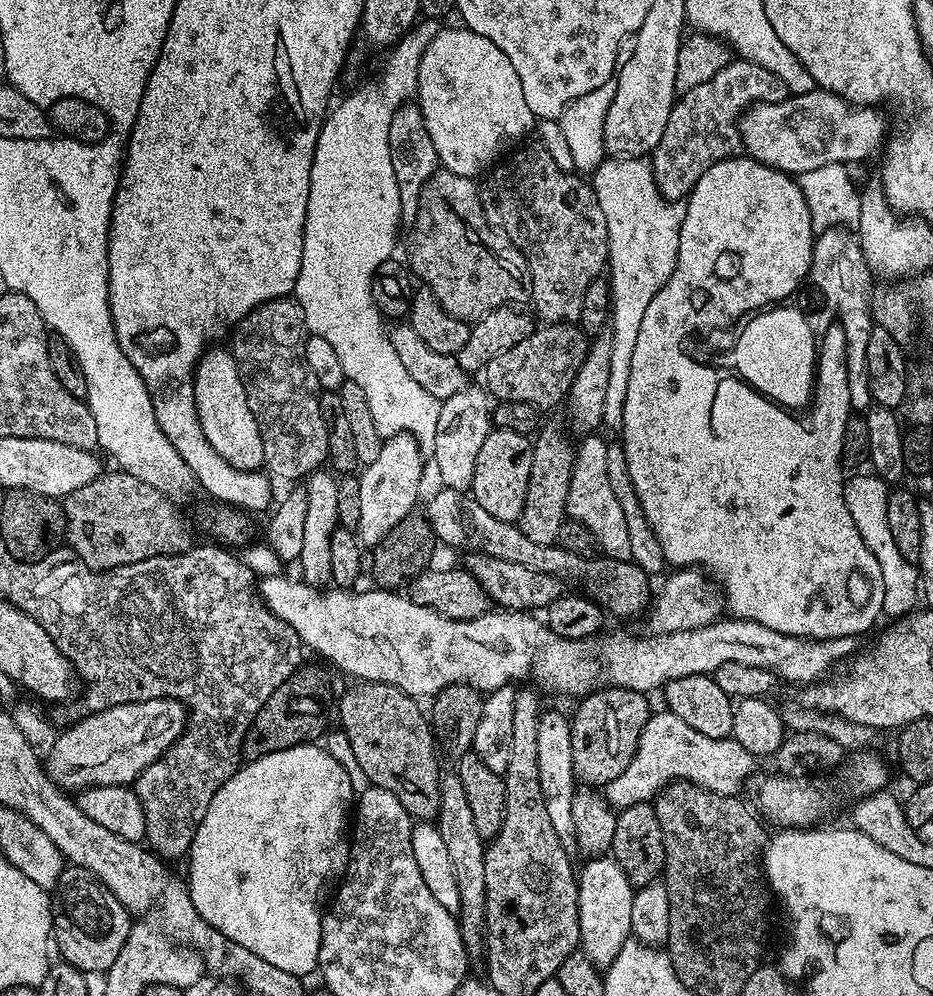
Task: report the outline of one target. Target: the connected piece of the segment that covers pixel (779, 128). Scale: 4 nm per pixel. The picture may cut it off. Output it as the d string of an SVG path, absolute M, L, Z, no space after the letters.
M817 90L815 92L807 92L806 94L792 94L788 99L782 102L770 102L769 104L757 104L754 110L749 110L740 117L738 123L740 125L740 139L742 141L742 148L747 155L751 156L753 160L758 160L763 164L776 168L780 172L787 172L789 174L799 174L806 170L818 170L818 166L826 166L827 164L842 164L851 166L857 162L867 161L867 156L872 156L881 151L882 145L885 143L886 135L884 136L884 116L880 113L881 109L876 106L857 106L848 103L840 96L835 96L833 92L825 92Z

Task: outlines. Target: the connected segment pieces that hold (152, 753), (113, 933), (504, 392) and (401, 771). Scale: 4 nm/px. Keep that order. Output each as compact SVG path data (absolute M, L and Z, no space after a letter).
M167 696L110 706L106 710L90 712L81 717L77 724L70 725L65 732L63 729L57 735L54 746L48 751L43 761L48 777L69 794L79 794L86 788L98 786L135 785L142 770L146 770L146 766L150 766L164 754L164 751L182 735L184 726L188 722L188 713L184 705L179 700L168 699Z
M65 867L54 889L51 935L55 951L56 948L60 951L59 959L63 963L72 964L85 974L93 974L92 972L107 973L108 968L114 966L114 958L118 958L118 950L122 950L132 925L133 921L130 919L128 909L122 906L122 902L118 902L118 898L114 898L114 894L94 873L85 868Z
M575 323L544 324L537 327L526 338L522 338L522 342L510 346L510 350L502 350L502 354L498 354L498 358L490 358L490 362L482 369L482 377L484 376L485 380L483 383L497 401L505 404L522 402L532 404L537 410L552 408L559 400L561 403L567 397L575 375L578 374L579 368L588 354L589 345L589 337Z
M371 682L353 683L353 688L348 688L338 696L338 716L340 724L344 727L344 736L348 739L348 748L356 759L362 775L368 779L367 783L374 788L385 788L402 802L409 816L428 822L440 815L440 777L442 767L436 757L438 737L430 723L429 717L419 708L413 697L406 695L389 684L374 684Z

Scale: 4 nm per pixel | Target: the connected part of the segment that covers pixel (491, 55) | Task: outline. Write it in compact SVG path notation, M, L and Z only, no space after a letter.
M463 26L441 27L434 42L426 46L426 54L422 54L422 66L418 66L418 86L414 100L425 119L426 131L434 142L439 167L445 172L479 177L513 147L511 144L519 136L526 135L534 128L532 111L522 94L522 82L518 82L518 74L510 58L506 58L506 54L502 54L502 50L498 50L490 38L482 38L482 34L474 34L474 30Z

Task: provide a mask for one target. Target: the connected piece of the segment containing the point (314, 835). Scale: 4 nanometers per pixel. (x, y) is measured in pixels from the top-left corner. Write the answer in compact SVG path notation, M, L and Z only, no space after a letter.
M319 743L299 744L286 750L278 750L274 754L266 754L257 760L249 760L237 768L236 773L214 794L210 806L206 806L206 818L198 826L192 844L188 848L186 863L188 876L186 883L188 893L198 910L198 914L214 930L218 930L230 942L250 950L250 954L258 954L262 962L270 962L270 966L278 966L278 970L286 970L286 974L294 974L301 978L319 969L318 950L322 942L322 922L326 905L333 895L334 889L341 883L348 870L348 849L350 847L350 813L354 808L354 792L352 796L352 780L348 772L327 752L319 748Z

